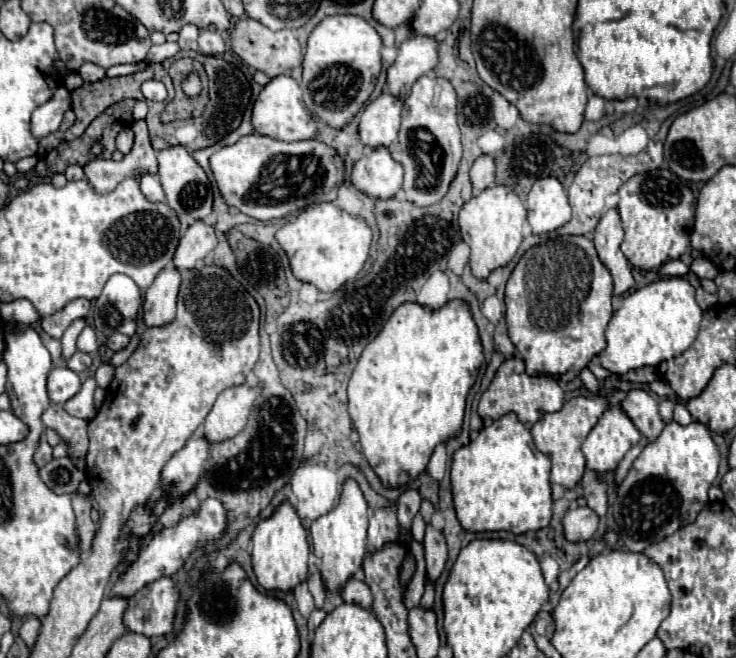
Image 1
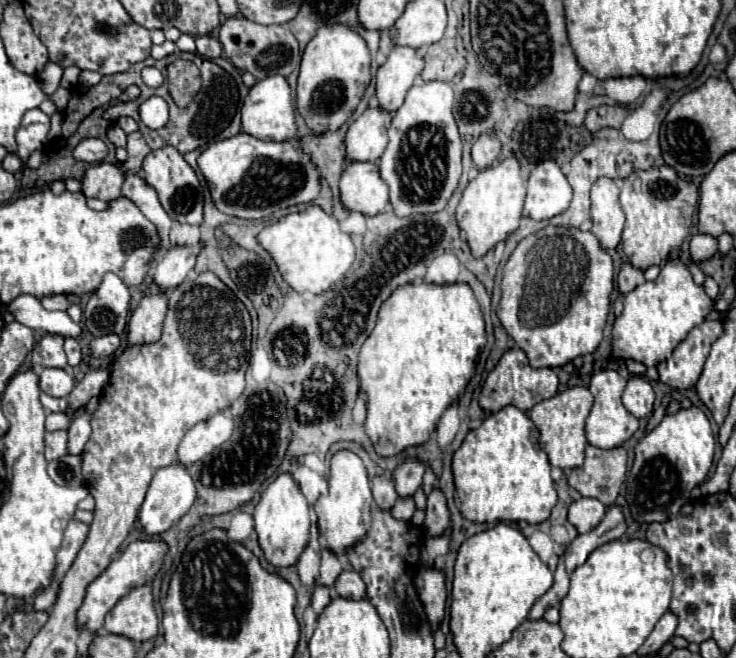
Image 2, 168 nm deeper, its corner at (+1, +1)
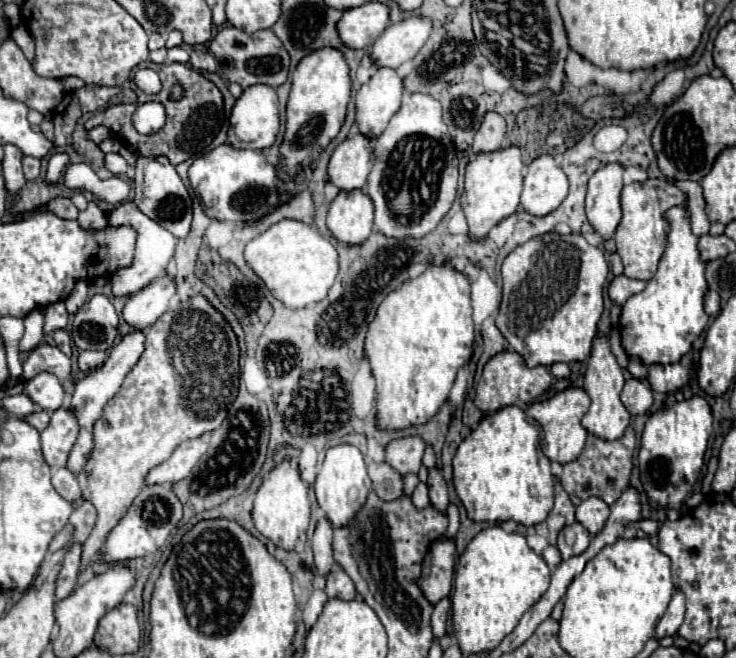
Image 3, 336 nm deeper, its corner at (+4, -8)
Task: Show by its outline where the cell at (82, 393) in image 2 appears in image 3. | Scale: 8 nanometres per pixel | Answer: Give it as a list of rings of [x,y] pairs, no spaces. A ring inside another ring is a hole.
[[[62,407],[56,409],[50,415],[48,429],[40,433],[40,443],[46,463],[50,467],[64,467],[68,453],[76,443],[76,437],[78,437],[78,423],[74,415],[68,409],[62,411]]]

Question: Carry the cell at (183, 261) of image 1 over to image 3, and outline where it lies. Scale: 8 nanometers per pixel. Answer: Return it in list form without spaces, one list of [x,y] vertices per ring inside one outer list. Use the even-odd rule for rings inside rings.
[[[166,275],[152,281],[148,287],[128,297],[122,311],[124,321],[136,331],[146,331],[146,327],[150,327],[162,313],[168,311],[174,293],[174,281],[168,279]]]

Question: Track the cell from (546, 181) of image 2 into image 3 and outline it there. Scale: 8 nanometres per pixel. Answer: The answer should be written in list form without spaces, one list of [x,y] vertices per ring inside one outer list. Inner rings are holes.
[[[552,155],[536,157],[524,175],[522,209],[542,217],[554,211],[568,195],[566,173],[556,165]]]

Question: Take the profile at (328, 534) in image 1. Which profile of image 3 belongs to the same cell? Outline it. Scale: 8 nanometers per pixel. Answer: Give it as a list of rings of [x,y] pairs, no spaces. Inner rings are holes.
[[[340,443],[326,451],[326,459],[316,477],[314,489],[316,489],[316,499],[318,499],[320,509],[326,513],[326,517],[330,519],[330,523],[334,527],[348,525],[354,519],[354,515],[366,501],[370,487],[372,487],[372,481],[368,477],[366,463],[364,463],[358,447],[354,447],[350,443]]]

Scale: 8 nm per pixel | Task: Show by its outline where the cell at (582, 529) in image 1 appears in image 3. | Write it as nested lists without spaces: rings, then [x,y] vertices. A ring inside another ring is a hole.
[[[600,497],[584,499],[576,509],[576,521],[580,521],[592,535],[602,531],[608,515],[610,515],[610,507],[606,501],[600,501]]]

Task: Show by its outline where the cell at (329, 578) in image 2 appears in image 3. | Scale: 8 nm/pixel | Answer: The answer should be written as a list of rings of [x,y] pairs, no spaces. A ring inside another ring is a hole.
[[[324,517],[318,521],[314,537],[312,537],[312,551],[314,551],[314,561],[316,569],[322,577],[326,577],[334,565],[332,557],[332,523]]]

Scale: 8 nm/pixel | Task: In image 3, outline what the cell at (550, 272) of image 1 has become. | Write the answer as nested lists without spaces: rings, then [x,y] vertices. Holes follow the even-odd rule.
[[[546,233],[518,245],[502,263],[504,293],[496,327],[506,337],[508,345],[518,351],[528,367],[554,365],[558,361],[584,361],[590,355],[592,339],[598,331],[598,319],[604,309],[604,283],[608,275],[608,263],[604,253],[590,245],[580,233],[558,235]]]

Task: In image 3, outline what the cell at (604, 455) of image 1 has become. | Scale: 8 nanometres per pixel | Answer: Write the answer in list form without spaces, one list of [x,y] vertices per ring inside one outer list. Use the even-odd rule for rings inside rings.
[[[598,333],[594,337],[592,353],[588,357],[588,365],[586,365],[586,373],[584,373],[584,389],[592,399],[590,409],[582,419],[582,425],[586,427],[588,433],[594,433],[594,435],[608,439],[608,441],[614,441],[626,431],[626,427],[630,423],[630,413],[626,411],[626,407],[620,401],[622,387],[624,387],[624,371],[618,365],[614,353],[610,351],[610,335]]]

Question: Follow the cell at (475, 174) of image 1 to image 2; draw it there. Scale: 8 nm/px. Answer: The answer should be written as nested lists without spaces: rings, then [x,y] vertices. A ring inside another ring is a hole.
[[[481,134],[481,138],[473,146],[473,164],[477,166],[477,170],[491,168],[499,152],[501,152],[501,144],[491,134]]]

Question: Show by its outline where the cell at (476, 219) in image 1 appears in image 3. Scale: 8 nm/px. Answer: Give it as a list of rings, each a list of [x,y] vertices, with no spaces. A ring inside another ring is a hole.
[[[514,145],[492,153],[476,153],[470,157],[464,175],[462,209],[468,219],[470,235],[474,239],[484,239],[496,223],[518,211],[520,193],[522,193],[522,169],[524,169],[522,155],[520,149]]]

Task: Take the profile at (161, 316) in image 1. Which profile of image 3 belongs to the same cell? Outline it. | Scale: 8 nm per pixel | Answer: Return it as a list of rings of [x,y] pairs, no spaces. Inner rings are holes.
[[[132,331],[128,335],[122,337],[122,341],[112,349],[112,353],[108,355],[108,359],[104,361],[104,365],[92,373],[88,373],[82,381],[76,383],[76,389],[72,393],[72,401],[70,401],[70,409],[72,413],[76,413],[76,421],[80,425],[80,433],[78,433],[78,439],[76,439],[76,445],[72,447],[72,453],[68,455],[68,461],[66,461],[66,467],[72,469],[72,473],[80,473],[94,449],[94,435],[92,435],[92,427],[96,423],[96,419],[102,415],[104,411],[104,405],[116,395],[116,391],[120,389],[126,373],[136,365],[136,361],[140,359],[142,351],[144,351],[144,333],[140,331]]]

